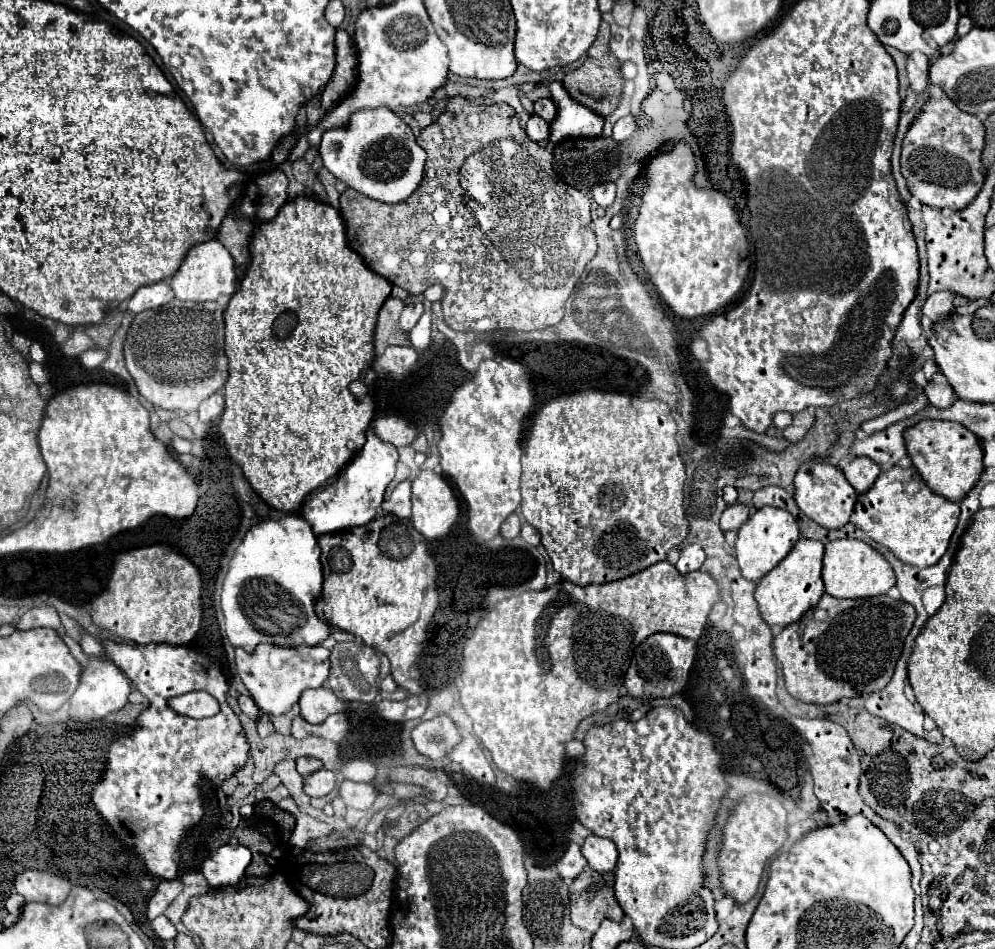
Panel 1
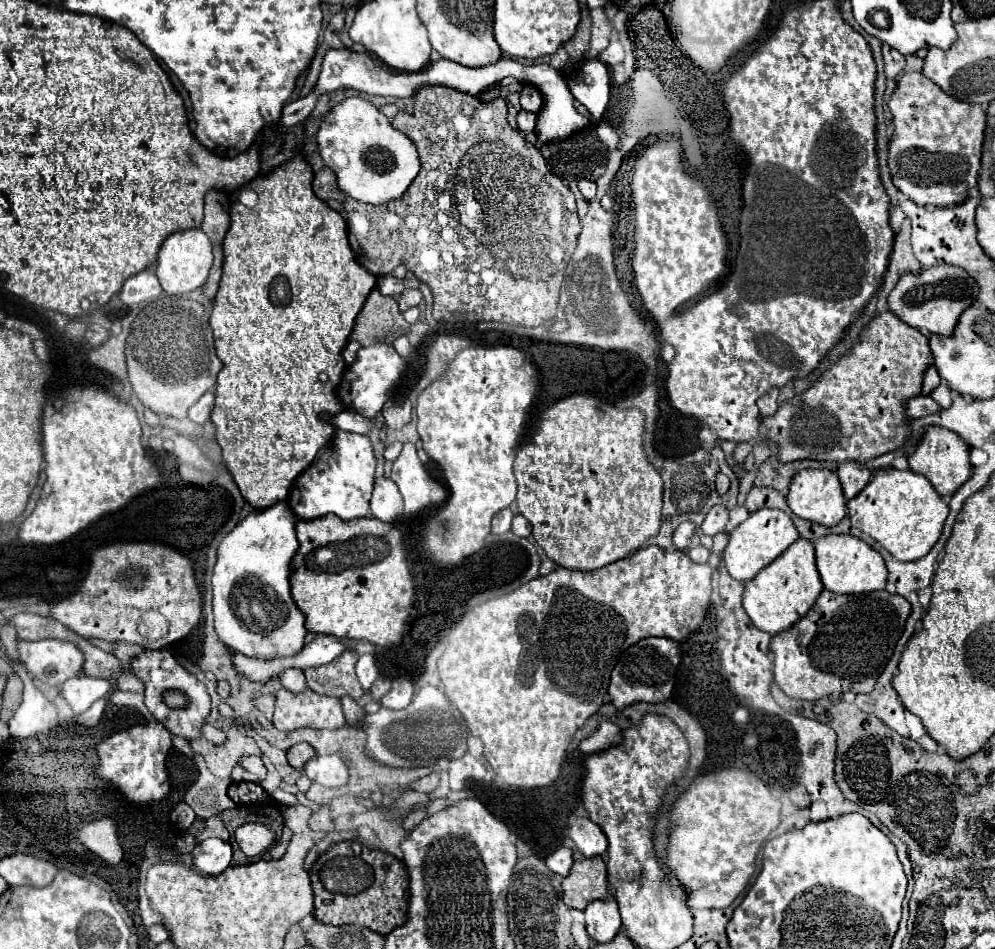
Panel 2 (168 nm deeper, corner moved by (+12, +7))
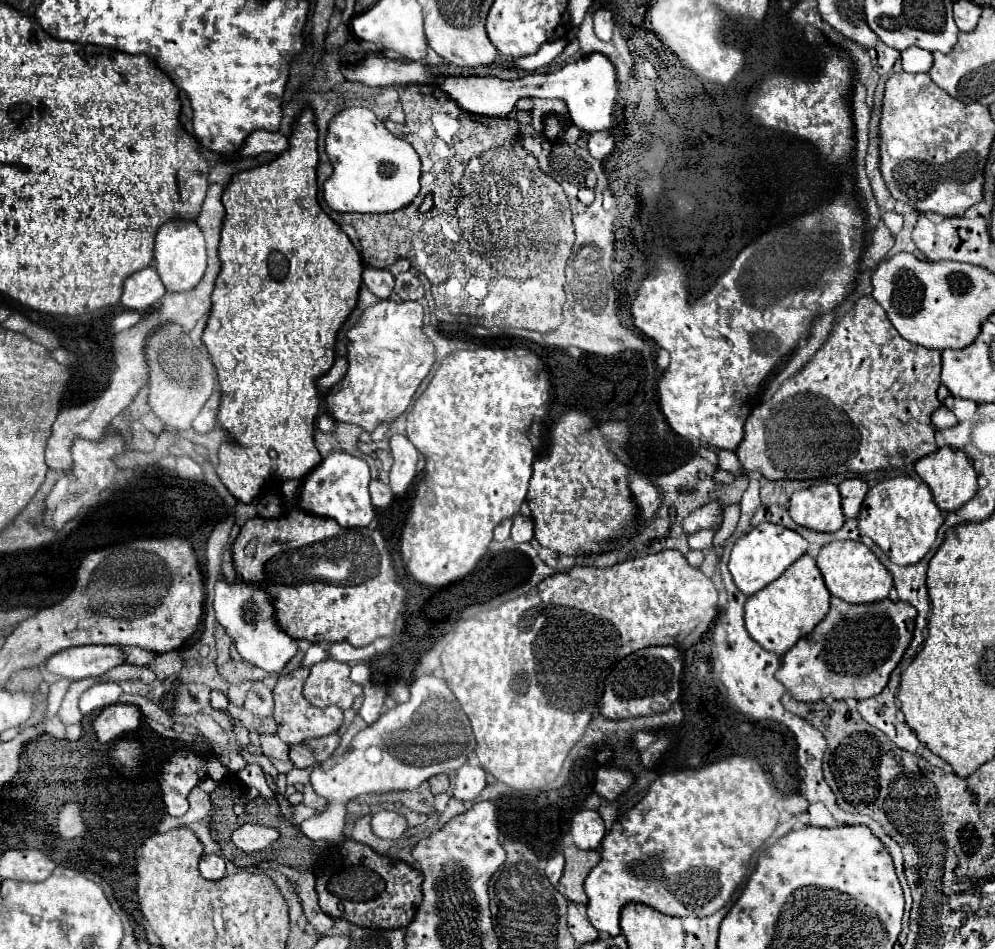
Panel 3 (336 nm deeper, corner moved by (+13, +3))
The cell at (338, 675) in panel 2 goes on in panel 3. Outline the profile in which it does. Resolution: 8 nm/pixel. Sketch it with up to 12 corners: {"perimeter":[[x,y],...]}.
{"perimeter":[[314,664],[304,688],[318,708],[348,710],[362,686],[350,666]]}

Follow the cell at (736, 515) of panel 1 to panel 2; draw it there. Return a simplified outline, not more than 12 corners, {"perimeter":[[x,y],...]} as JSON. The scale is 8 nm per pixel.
{"perimeter":[[717,504],[709,510],[701,530],[715,536],[725,530],[729,510]]}

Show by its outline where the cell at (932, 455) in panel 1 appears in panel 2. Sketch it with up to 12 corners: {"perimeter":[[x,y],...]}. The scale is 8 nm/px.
{"perimeter":[[927,426],[911,472],[951,496],[971,476],[969,446]]}

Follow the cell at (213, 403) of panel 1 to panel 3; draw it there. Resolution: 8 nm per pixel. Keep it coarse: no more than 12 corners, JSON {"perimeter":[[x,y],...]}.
{"perimeter":[[214,392],[194,420],[200,434],[216,426],[220,392]]}

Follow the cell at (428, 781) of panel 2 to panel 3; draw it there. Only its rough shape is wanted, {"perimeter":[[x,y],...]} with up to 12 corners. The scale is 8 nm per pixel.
{"perimeter":[[446,774],[434,776],[430,788],[434,794],[446,792],[450,780]]}

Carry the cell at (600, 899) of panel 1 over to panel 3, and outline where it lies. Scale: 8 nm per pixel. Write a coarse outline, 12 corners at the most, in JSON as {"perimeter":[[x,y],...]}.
{"perimeter":[[564,848],[558,890],[588,904],[584,880],[600,862],[598,850]]}

